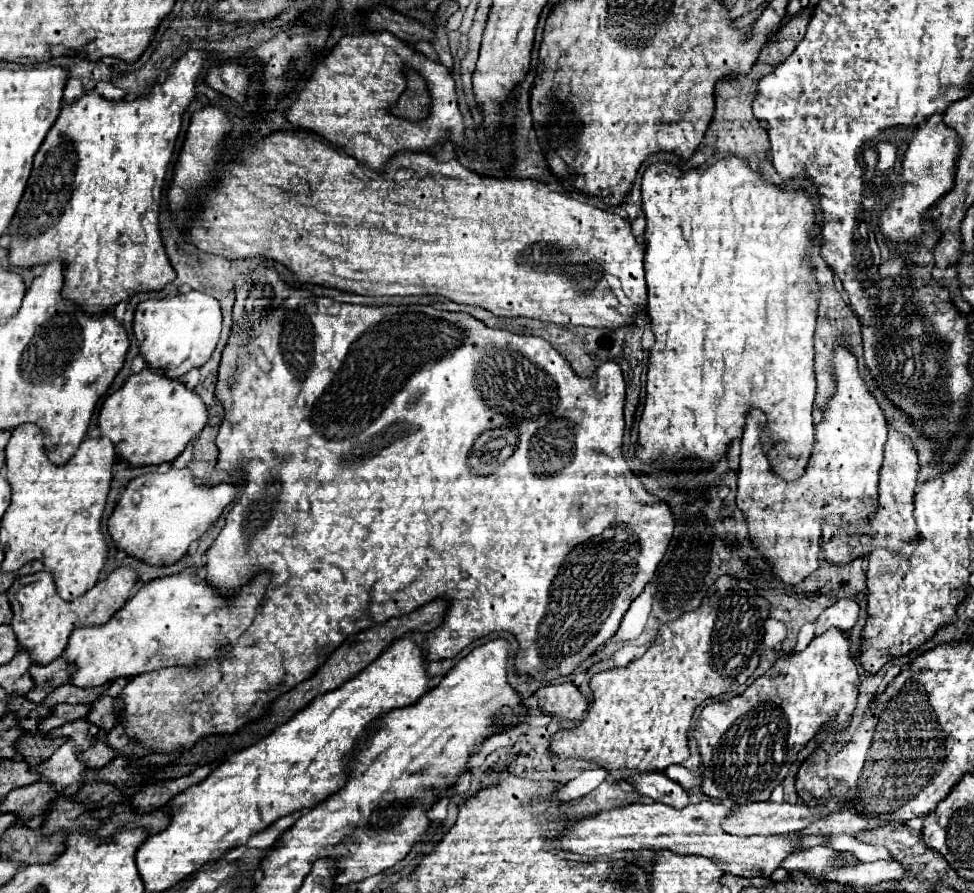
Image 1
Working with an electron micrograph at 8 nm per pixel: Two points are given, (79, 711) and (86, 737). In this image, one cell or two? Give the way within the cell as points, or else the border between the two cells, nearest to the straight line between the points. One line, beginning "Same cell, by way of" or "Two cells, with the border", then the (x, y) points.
Two cells, with the border (46, 735), (49, 732), (52, 732), (54, 729), (57, 729), (58, 727), (65, 725), (66, 723), (71, 723), (77, 721), (78, 719), (86, 718)

